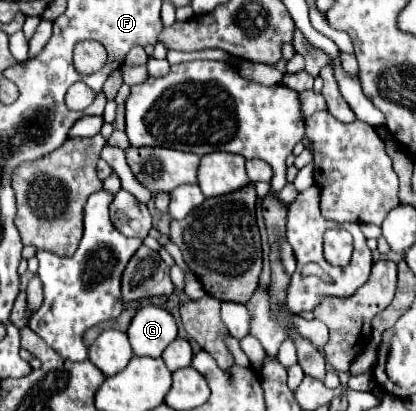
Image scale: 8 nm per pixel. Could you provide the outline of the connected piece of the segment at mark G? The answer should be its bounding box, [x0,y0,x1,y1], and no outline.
[127,306,177,356]

